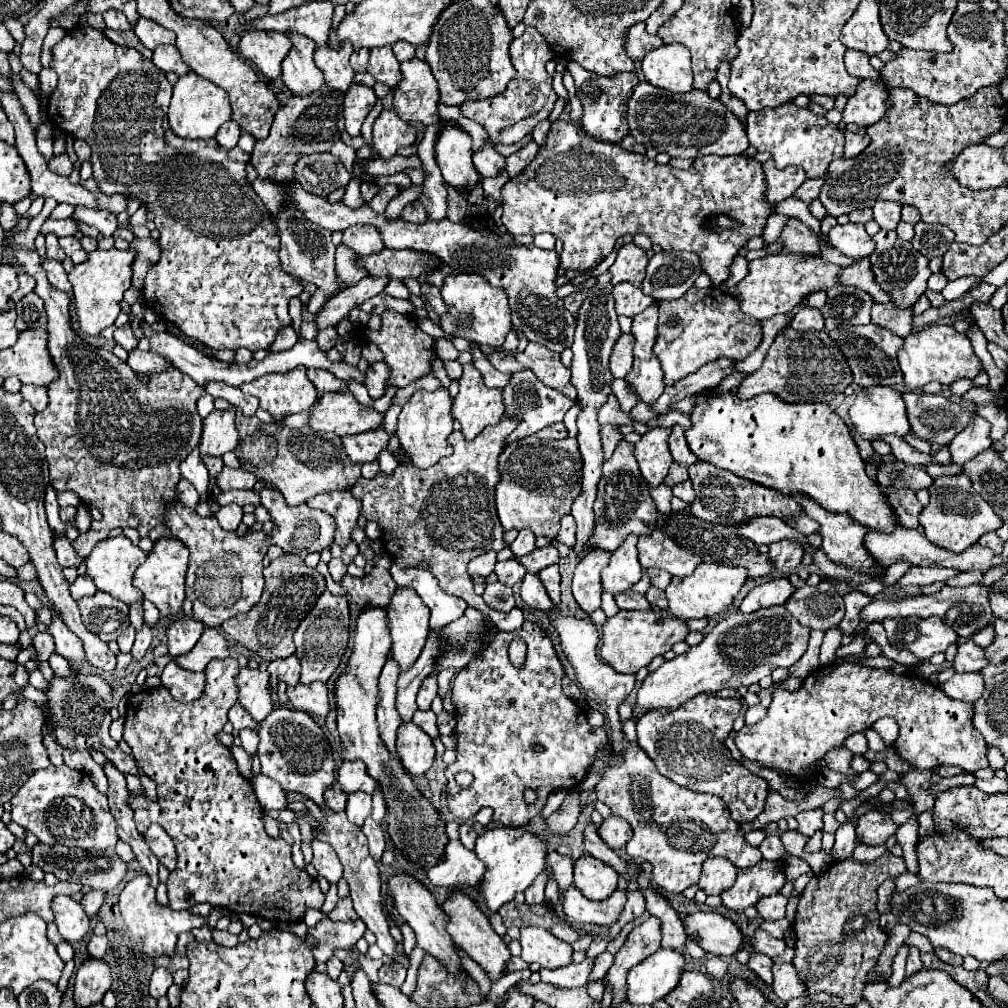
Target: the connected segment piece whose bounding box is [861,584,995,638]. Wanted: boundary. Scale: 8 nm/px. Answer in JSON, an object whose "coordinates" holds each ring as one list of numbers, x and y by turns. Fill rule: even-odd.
{"coordinates":[[971,584,967,588,951,588,945,586,945,590,931,594,931,596,905,596,905,598,897,598,897,600,873,600,869,606,865,606,861,610,861,622,883,622,885,618,899,618,899,616,917,616,917,618,931,618,937,616,941,618,945,624,949,624,961,638,971,638,977,630,985,628,991,618,991,606,989,606,989,596,993,594,993,586,985,586,985,584]]}

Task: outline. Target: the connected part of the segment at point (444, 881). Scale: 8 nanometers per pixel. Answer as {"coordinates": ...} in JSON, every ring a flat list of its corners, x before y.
{"coordinates":[[449,840,443,852,443,858,435,866,445,868,429,868,429,880,435,886,477,886,481,882,481,874,485,872,483,862,467,850,459,840]]}

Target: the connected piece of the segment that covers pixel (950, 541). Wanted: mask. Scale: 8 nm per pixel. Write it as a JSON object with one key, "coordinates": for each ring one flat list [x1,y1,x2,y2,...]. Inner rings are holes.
{"coordinates":[[967,474,957,476,939,476,929,486,929,506,919,514,919,522,925,528,925,538,935,546,941,546,951,552,963,552,981,538,981,534,997,530,1003,520,993,512,993,508,983,500,979,492,973,490,973,484]]}

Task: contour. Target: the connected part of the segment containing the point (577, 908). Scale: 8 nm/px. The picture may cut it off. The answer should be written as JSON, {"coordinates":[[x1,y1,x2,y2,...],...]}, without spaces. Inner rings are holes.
{"coordinates":[[573,884,565,890,565,902,563,902,563,910,569,918,571,924,577,926,613,926,617,922,617,918,621,916,621,910,627,902,627,892,625,890,615,890,609,898,601,900,601,902,593,902,587,900]]}

